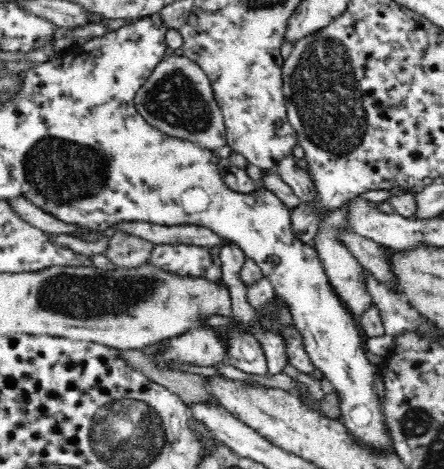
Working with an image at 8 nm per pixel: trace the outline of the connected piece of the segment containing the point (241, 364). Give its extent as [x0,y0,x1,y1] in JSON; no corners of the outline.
[196,313,267,373]

